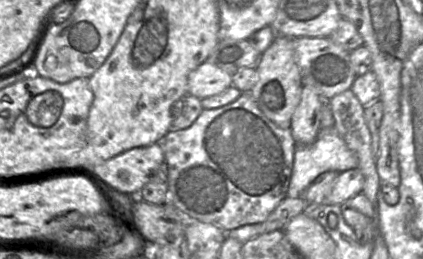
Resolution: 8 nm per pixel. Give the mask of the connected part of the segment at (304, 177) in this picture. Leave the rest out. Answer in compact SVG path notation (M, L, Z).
M335 126L321 127L315 141L309 145L296 143L292 175L287 196L302 196L307 187L322 173L338 173L357 168L358 158L348 148Z

